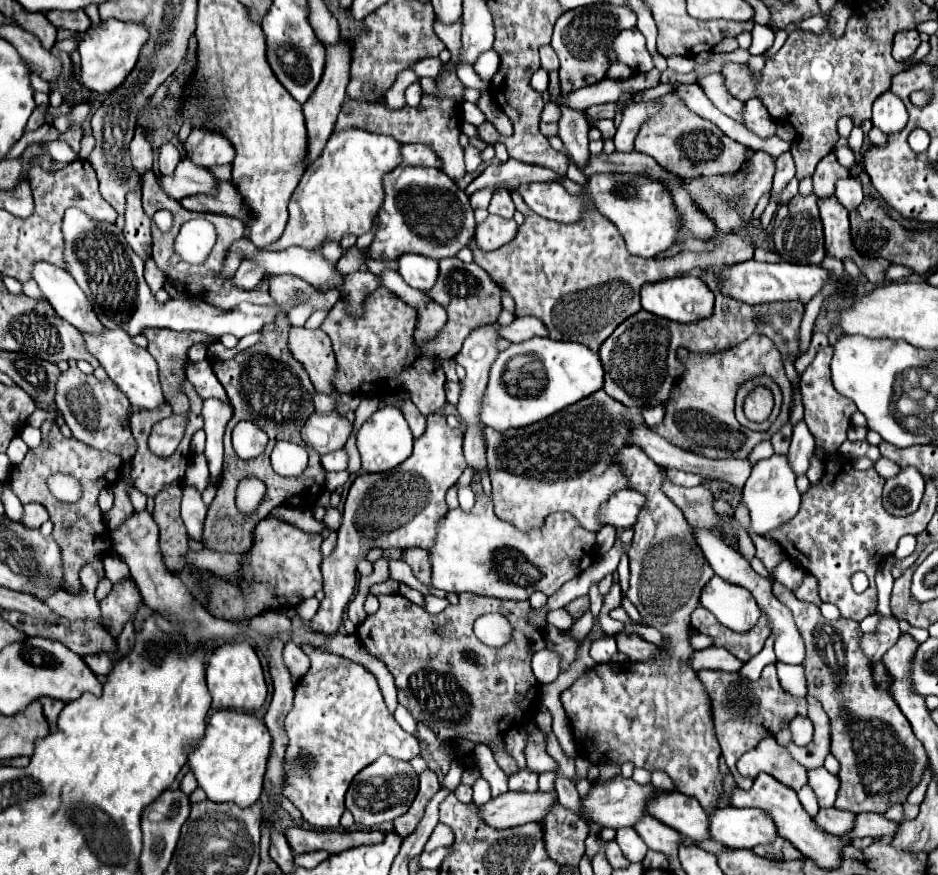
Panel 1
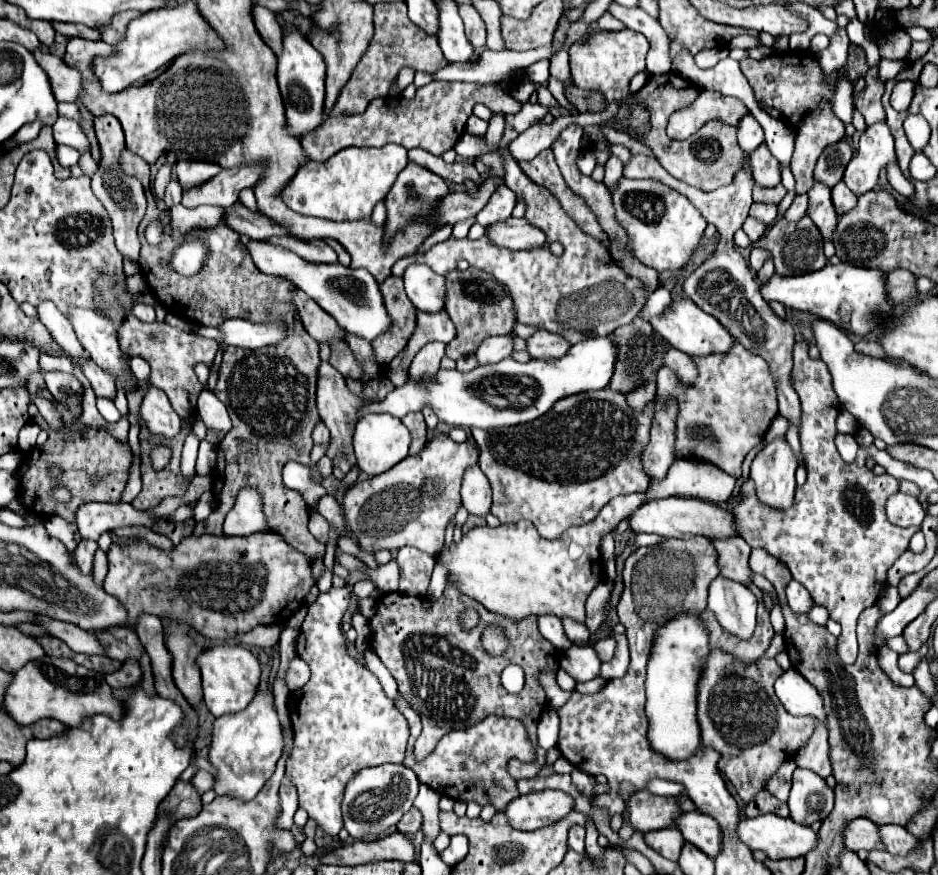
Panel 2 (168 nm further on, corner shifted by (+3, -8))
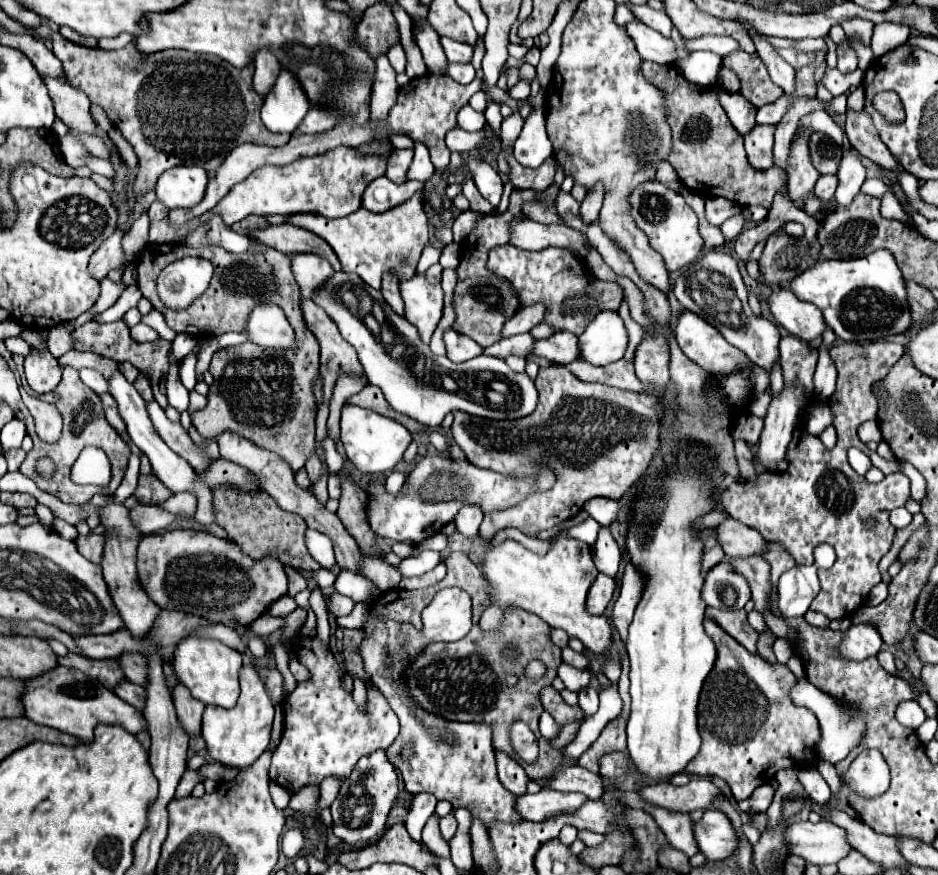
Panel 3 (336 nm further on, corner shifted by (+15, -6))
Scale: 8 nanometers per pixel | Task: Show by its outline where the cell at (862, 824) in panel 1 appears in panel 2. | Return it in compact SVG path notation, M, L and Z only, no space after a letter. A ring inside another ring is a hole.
M879 826L881 842L889 854L899 854L905 856L909 850L917 846L917 838L909 834L903 826Z

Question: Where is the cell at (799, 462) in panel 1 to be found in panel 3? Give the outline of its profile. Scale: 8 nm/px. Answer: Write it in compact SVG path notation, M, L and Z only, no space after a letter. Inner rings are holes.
M707 252L689 268L683 268L673 288L677 300L711 326L715 326L729 344L737 346L749 356L749 360L767 372L771 372L773 362L779 358L779 330L773 322L765 318L755 318L747 304L747 288L741 280L737 260L725 252Z

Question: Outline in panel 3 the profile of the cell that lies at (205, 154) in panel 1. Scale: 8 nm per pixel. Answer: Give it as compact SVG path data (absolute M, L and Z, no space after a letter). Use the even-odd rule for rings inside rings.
M177 166L163 172L157 180L155 194L161 204L171 208L197 206L207 188L207 172L199 166Z

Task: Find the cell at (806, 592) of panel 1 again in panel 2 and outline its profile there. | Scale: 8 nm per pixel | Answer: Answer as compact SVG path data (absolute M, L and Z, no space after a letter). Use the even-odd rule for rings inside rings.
M813 606L813 610L809 610L809 614L807 614L815 624L819 624L819 626L825 626L825 622L829 620L829 614L827 614L827 610L823 608L823 606Z

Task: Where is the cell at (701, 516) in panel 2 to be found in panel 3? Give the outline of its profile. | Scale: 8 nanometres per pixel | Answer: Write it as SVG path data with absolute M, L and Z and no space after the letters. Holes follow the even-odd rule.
M727 518L715 530L717 530L719 544L723 546L723 550L729 558L763 556L769 550L763 536L757 530L753 530L753 528L745 526L743 522L739 522L739 520Z

